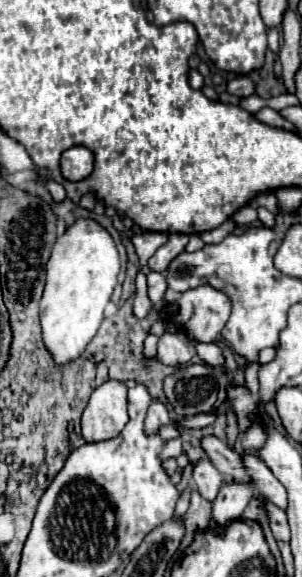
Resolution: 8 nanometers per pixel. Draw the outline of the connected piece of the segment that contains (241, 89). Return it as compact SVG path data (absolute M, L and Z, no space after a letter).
M239 77L227 83L227 93L237 95L237 97L249 97L251 93L255 93L255 87L249 77Z

